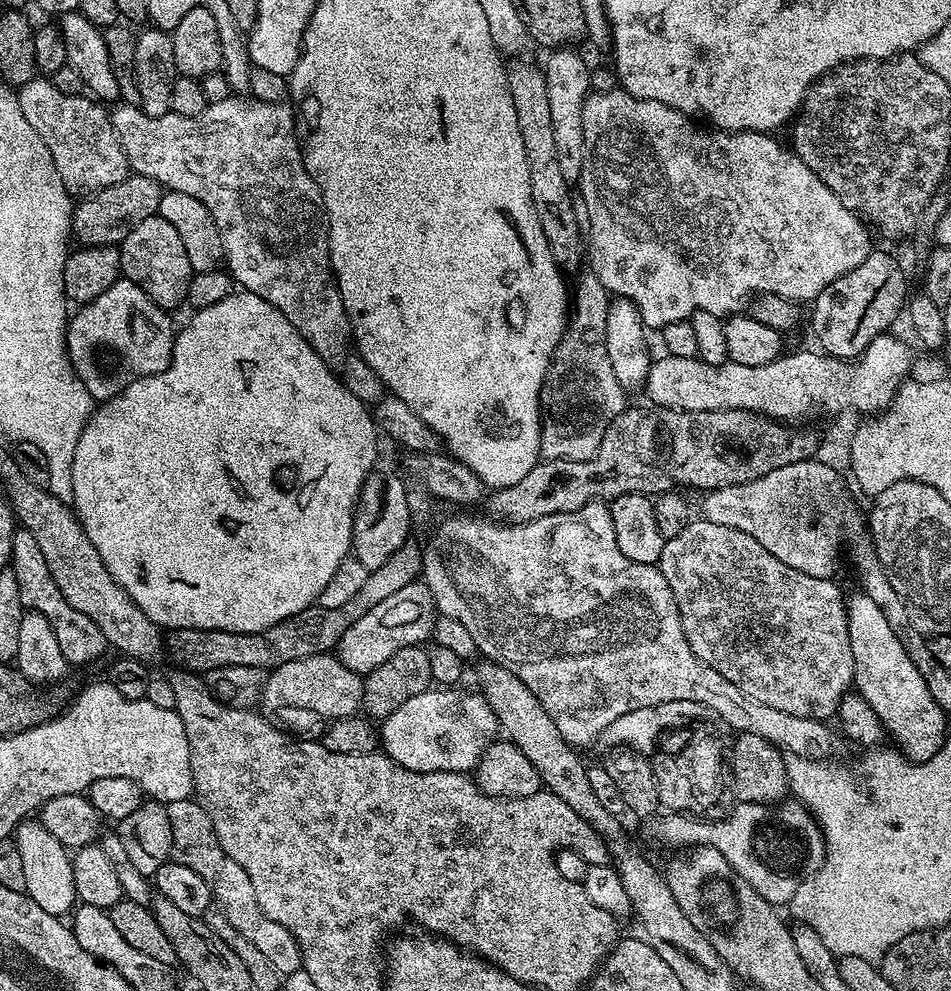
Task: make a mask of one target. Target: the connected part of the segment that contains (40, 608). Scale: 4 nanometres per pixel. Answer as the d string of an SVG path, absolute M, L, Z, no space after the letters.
M17 527L14 534L10 566L14 570L14 578L18 578L18 590L22 593L25 609L46 618L58 638L59 649L67 663L72 666L94 663L106 651L102 630L98 630L98 626L94 626L86 614L78 614L78 610L74 610L74 606L62 598L62 590L58 590L54 582L50 566L46 566L46 558L42 558L42 549L38 547L38 542L34 542L34 534L21 527Z

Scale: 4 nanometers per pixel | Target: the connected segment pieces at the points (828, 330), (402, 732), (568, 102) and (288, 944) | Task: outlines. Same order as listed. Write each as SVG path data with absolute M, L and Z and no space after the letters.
M873 250L862 262L862 266L854 266L850 274L842 274L822 294L818 294L816 299L811 301L812 308L812 332L816 335L816 340L821 349L827 355L836 356L840 360L851 360L859 357L874 342L874 338L885 335L888 328L896 320L896 315L901 315L902 309L906 304L906 295L904 296L904 272L900 269L900 264L888 252Z
M429 690L414 694L414 698L402 702L394 714L383 717L378 728L378 740L385 756L406 770L415 772L462 772L471 773L484 756L488 745L498 736L498 725L494 710L480 694L471 696L468 692L458 690Z
M571 47L549 51L547 56L548 61L542 64L542 71L546 82L546 98L550 102L550 119L554 125L554 143L558 163L562 169L562 178L566 178L568 184L575 185L580 179L580 171L584 165L582 110L593 87L592 80L588 77L587 62Z
M224 859L218 874L210 883L215 907L235 930L238 930L247 941L259 949L260 953L263 953L263 956L267 957L267 961L276 972L287 974L301 971L300 947L294 934L290 934L286 926L274 922L274 918L266 918L266 914L262 914L262 906L258 906L258 898L254 898L254 886L250 882L250 877L247 876L246 870L242 870L242 866L238 866L238 862Z

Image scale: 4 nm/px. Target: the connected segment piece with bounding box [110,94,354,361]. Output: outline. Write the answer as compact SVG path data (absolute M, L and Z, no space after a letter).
M233 94L226 98L226 102L209 104L206 110L202 110L200 116L179 116L173 111L161 116L148 116L137 105L123 102L117 103L111 109L110 115L114 130L122 142L122 150L126 154L131 171L135 175L154 178L165 189L181 191L182 194L198 198L205 204L221 234L221 244L224 247L223 263L226 265L233 281L243 291L258 294L262 298L266 298L278 310L282 310L282 314L286 314L286 318L290 318L294 330L298 330L298 334L302 334L302 338L306 338L306 342L310 342L310 346L314 346L314 350L323 360L331 361L333 359L332 352L336 356L341 355L340 357L343 357L353 347L354 341L350 318L346 314L342 294L336 285L336 275L332 272L332 259L330 258L330 246L328 245L328 217L324 214L324 199L314 182L314 178L308 173L304 165L304 153L302 151L302 140L298 135L296 113L287 103L271 104L255 98L245 98L240 94Z

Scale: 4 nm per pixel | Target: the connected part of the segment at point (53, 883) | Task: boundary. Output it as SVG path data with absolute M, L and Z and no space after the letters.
M32 818L21 821L12 838L18 846L21 857L26 883L24 891L28 897L51 916L67 915L77 903L72 856L69 849L64 848L58 842L58 838L54 838L38 820Z

